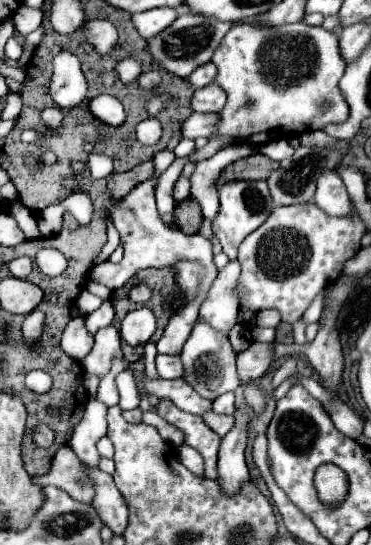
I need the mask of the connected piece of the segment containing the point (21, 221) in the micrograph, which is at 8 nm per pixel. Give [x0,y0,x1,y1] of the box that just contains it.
[17,210,39,238]

